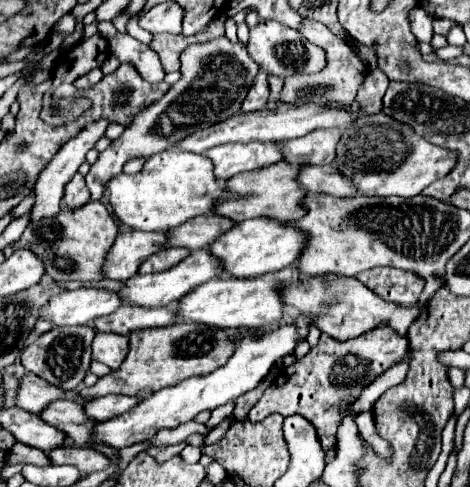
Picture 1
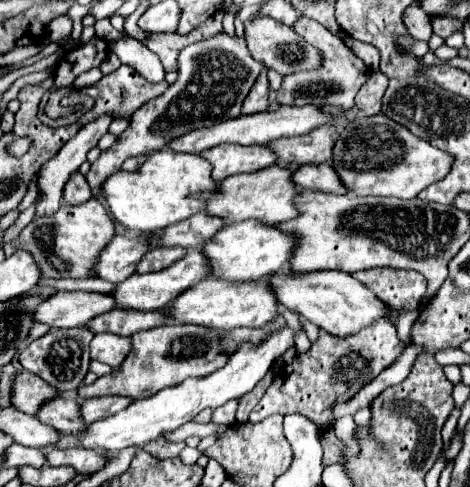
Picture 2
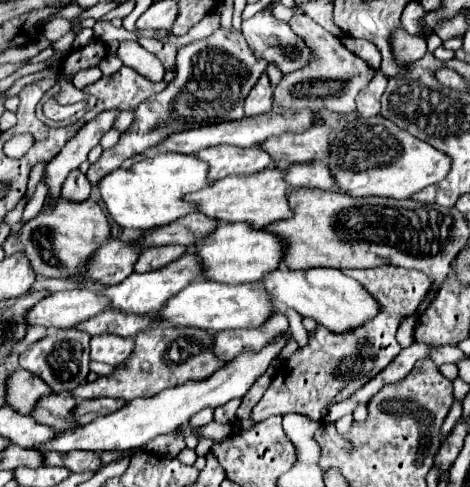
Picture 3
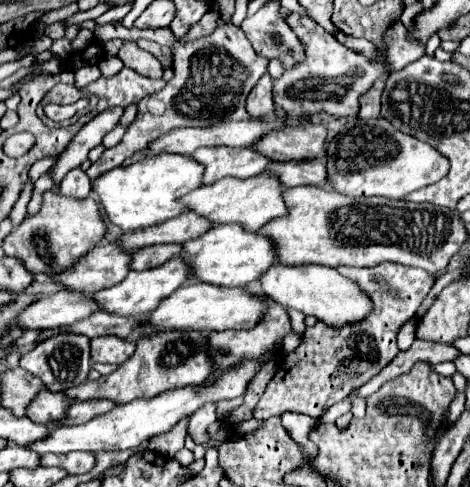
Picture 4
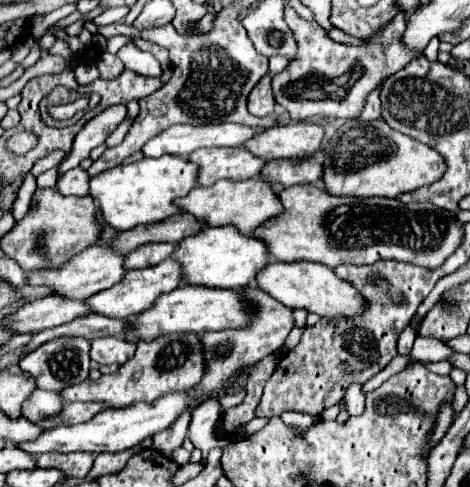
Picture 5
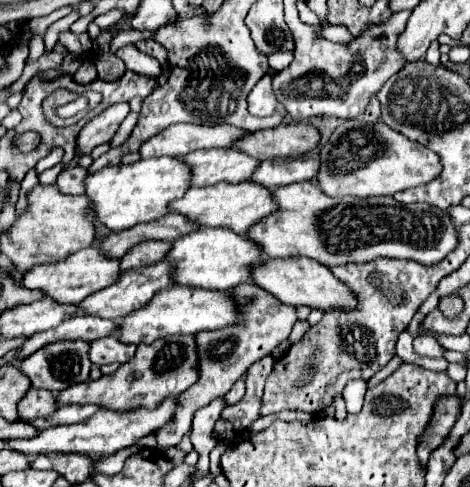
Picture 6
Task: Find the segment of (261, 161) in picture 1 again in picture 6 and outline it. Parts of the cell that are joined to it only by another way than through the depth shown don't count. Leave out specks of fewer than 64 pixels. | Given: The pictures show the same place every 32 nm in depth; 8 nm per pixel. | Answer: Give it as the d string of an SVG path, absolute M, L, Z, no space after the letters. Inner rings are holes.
M204 148L184 156L184 162L192 168L192 186L212 186L216 182L240 182L248 180L260 160L238 148Z

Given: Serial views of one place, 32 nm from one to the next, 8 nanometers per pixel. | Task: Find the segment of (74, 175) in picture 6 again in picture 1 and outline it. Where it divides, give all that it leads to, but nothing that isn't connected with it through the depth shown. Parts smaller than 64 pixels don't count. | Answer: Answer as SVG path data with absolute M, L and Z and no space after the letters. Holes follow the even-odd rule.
M76 174L68 184L66 184L66 192L64 192L64 206L68 210L76 210L82 208L84 204L90 202L90 192L84 184L84 178L80 174Z

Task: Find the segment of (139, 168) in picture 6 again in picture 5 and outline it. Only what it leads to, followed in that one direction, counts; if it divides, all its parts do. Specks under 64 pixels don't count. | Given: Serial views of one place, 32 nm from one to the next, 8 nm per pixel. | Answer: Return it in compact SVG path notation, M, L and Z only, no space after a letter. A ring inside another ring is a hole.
M182 156L142 158L128 166L116 166L96 178L90 178L90 192L98 200L104 220L124 232L140 224L148 226L180 214L182 210L176 206L176 198L186 196L192 188L196 188L198 174L198 164L192 164Z

